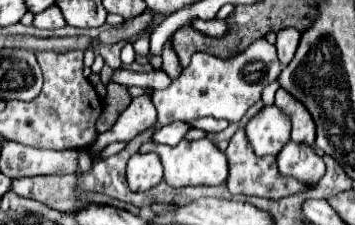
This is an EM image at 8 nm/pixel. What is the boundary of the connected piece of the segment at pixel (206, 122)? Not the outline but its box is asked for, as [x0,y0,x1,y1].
[190,118,226,132]

